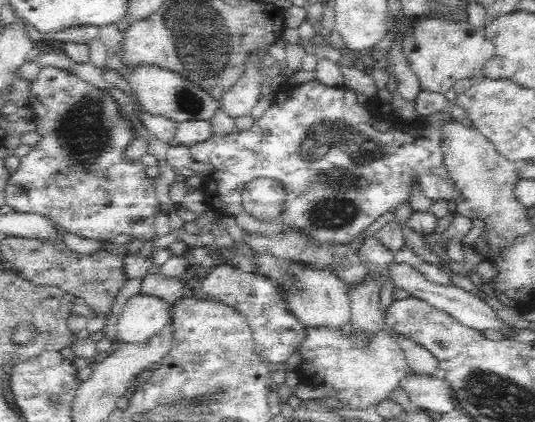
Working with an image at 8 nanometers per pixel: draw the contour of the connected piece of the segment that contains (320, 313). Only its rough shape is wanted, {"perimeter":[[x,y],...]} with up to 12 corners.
{"perimeter":[[261,255],[305,326],[341,332],[349,288],[333,273]]}

